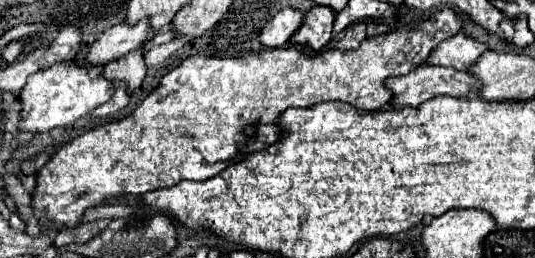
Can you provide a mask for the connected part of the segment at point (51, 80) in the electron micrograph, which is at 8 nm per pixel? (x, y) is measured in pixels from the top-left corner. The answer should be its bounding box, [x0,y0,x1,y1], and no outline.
[20,63,114,133]

